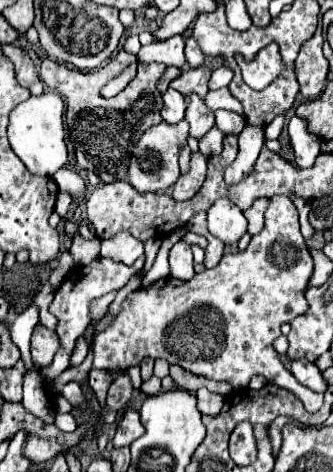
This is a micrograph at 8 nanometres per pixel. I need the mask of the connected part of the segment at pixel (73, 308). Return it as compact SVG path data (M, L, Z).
M142 256L136 260L133 266L125 266L125 264L119 264L119 262L113 262L109 258L95 258L89 266L81 266L81 268L75 268L73 276L69 276L57 290L55 290L55 298L49 306L49 312L57 318L57 326L55 326L55 334L59 338L59 350L53 358L53 364L49 368L45 368L45 372L41 374L45 382L53 382L65 368L69 368L69 360L71 360L71 354L75 350L75 342L77 338L83 334L83 330L87 328L89 324L89 302L95 300L95 298L101 298L113 290L121 290L129 278L141 270L145 264L145 257Z

